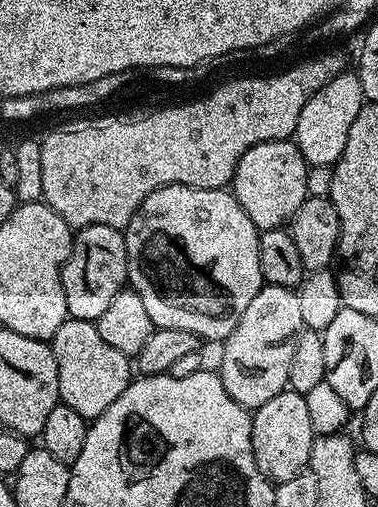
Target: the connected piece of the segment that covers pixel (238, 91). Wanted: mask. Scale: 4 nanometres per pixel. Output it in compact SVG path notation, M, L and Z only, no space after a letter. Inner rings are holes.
M327 52L324 56L303 60L276 76L243 76L240 80L231 80L204 95L195 107L163 112L137 124L109 126L104 118L97 118L92 124L83 124L68 132L51 132L42 137L39 145L43 200L73 230L94 224L123 230L134 218L140 202L158 188L180 184L190 188L226 189L235 179L237 162L241 162L245 150L261 142L294 137L305 102L344 68L337 53Z

